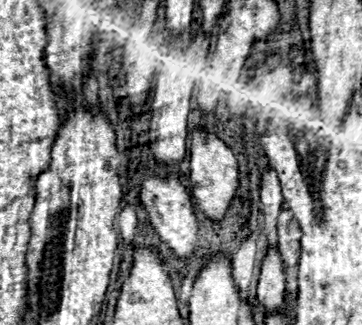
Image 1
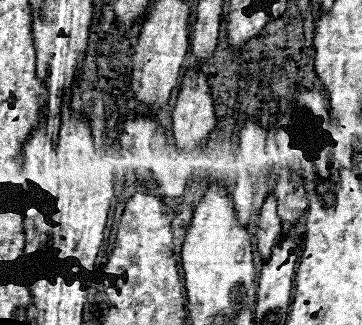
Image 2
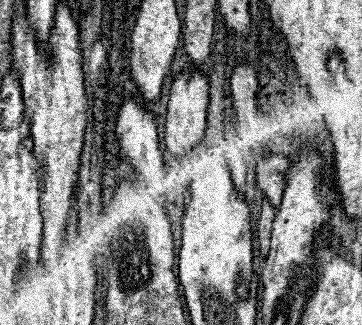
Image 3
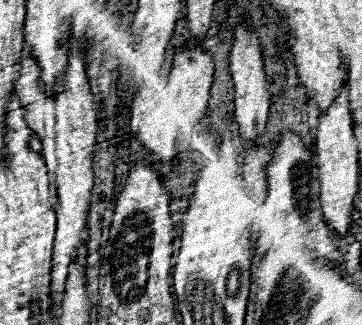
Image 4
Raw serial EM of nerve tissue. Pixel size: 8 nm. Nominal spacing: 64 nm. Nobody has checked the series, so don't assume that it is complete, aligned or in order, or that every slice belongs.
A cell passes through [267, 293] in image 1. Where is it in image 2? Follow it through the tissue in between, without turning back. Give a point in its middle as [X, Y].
[271, 226]

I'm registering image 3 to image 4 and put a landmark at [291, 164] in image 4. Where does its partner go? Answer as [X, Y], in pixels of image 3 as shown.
[305, 161]

